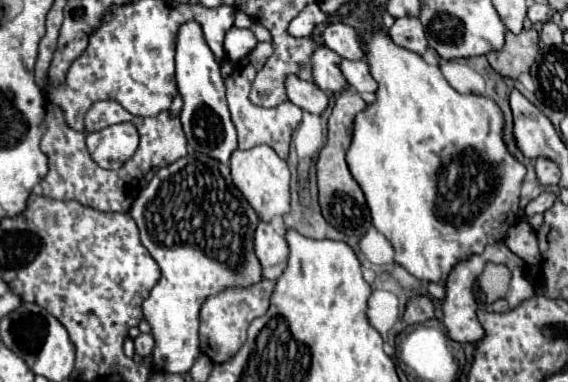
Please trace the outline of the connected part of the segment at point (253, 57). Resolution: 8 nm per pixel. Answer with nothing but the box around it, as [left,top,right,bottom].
[225,42,303,160]

